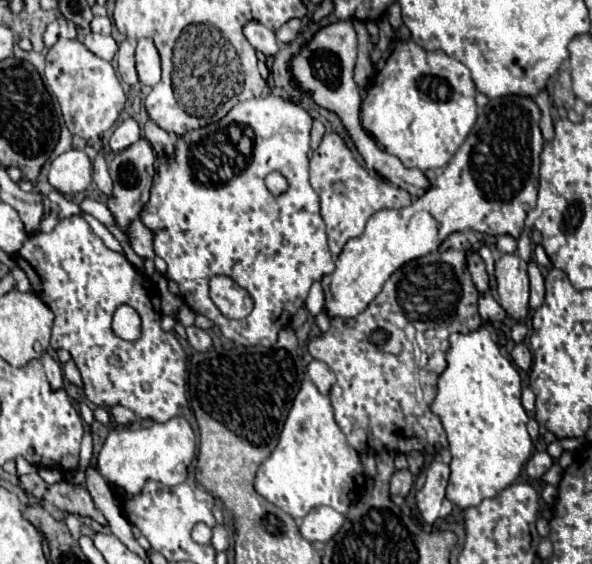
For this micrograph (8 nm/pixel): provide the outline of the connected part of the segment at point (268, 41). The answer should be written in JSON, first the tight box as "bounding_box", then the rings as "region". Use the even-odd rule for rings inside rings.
{"bounding_box":[244,20,278,56],"region":[[[250,20],[246,26],[244,26],[244,36],[246,40],[260,52],[264,52],[266,56],[272,56],[276,54],[278,46],[276,46],[276,40],[274,40],[274,32],[270,28],[266,28],[264,24],[260,24],[258,20]]]}

